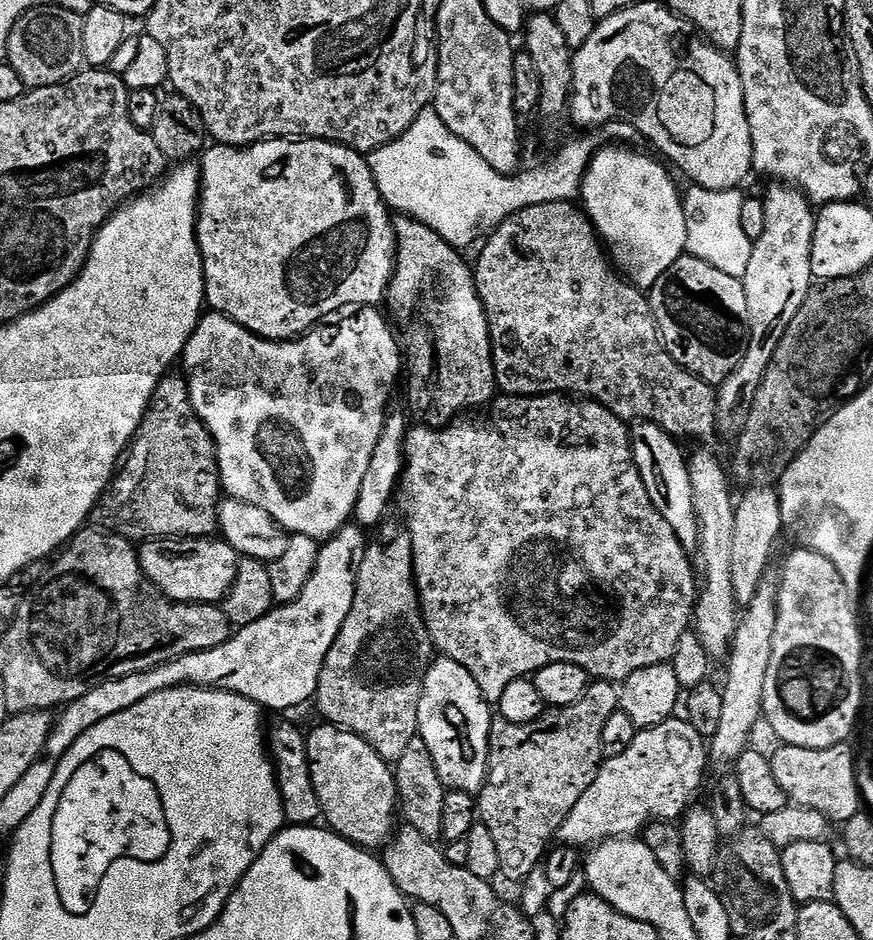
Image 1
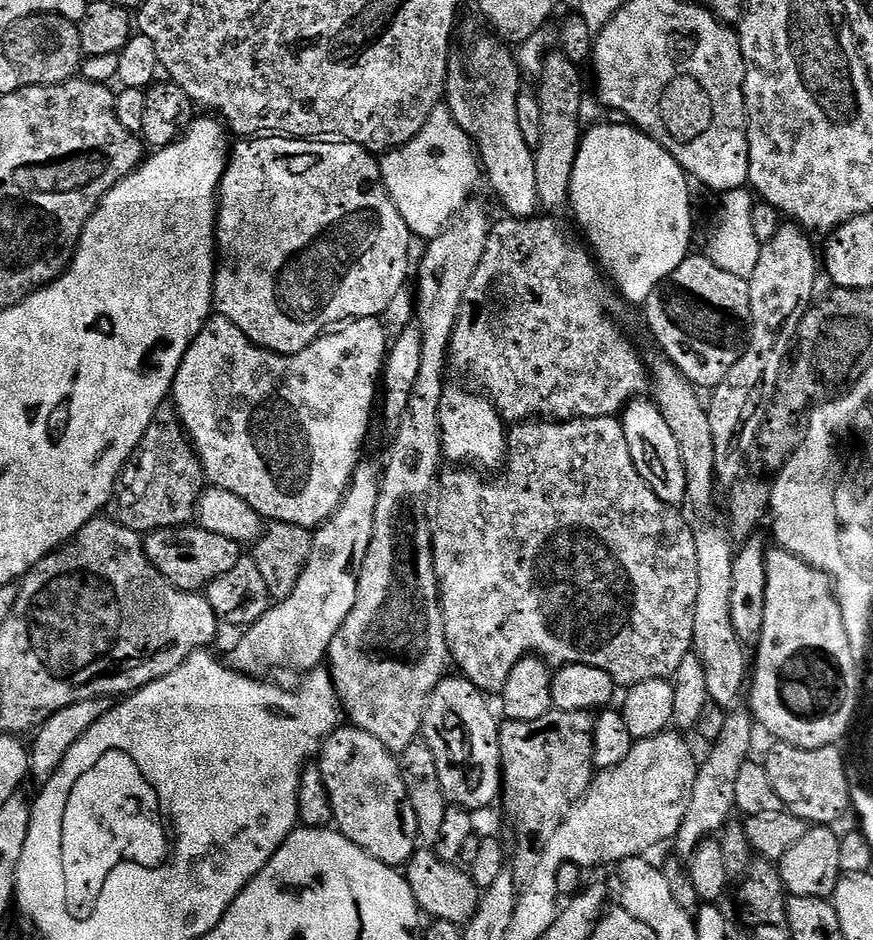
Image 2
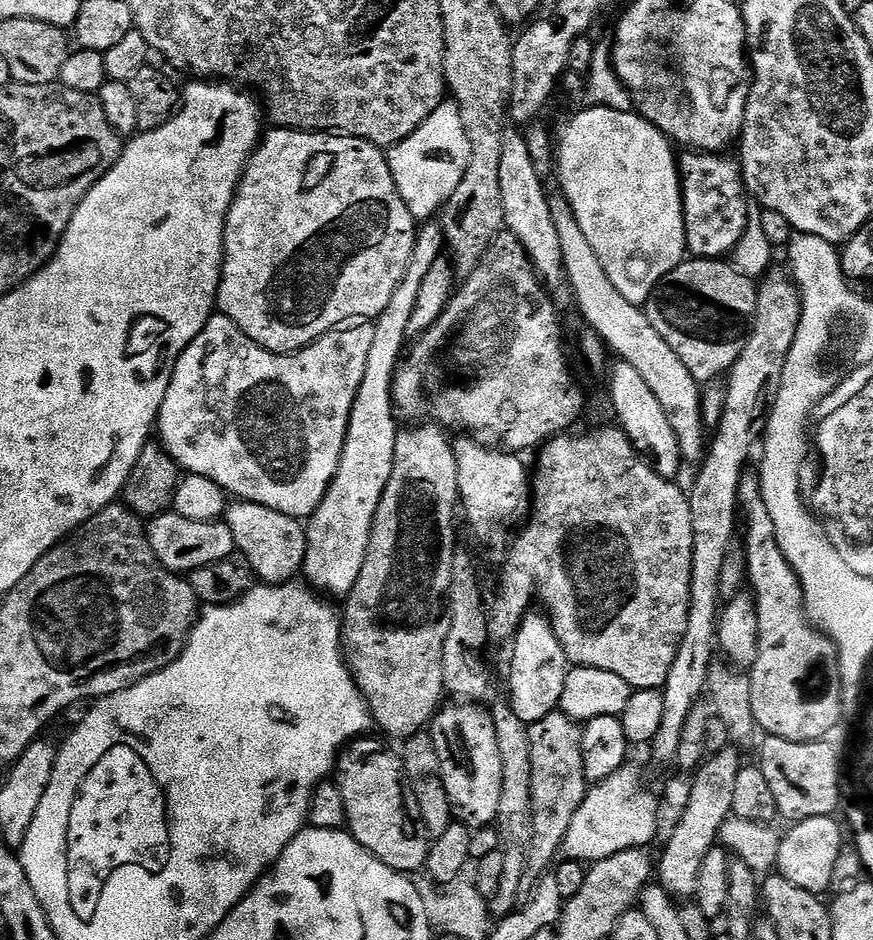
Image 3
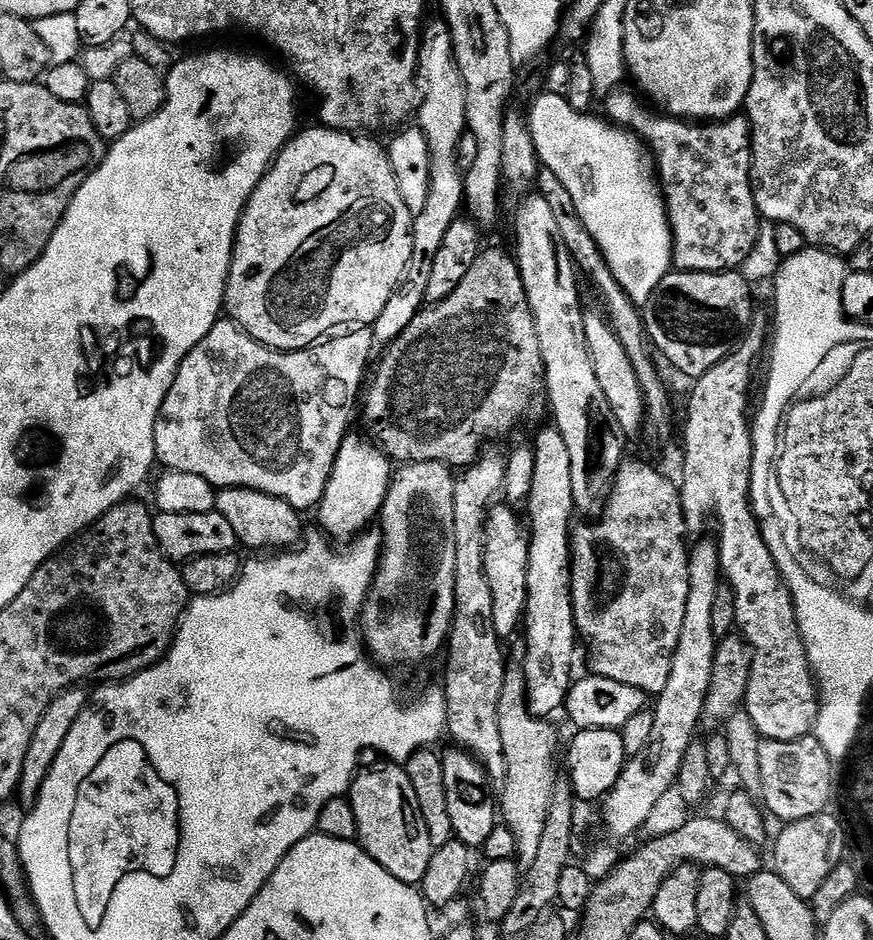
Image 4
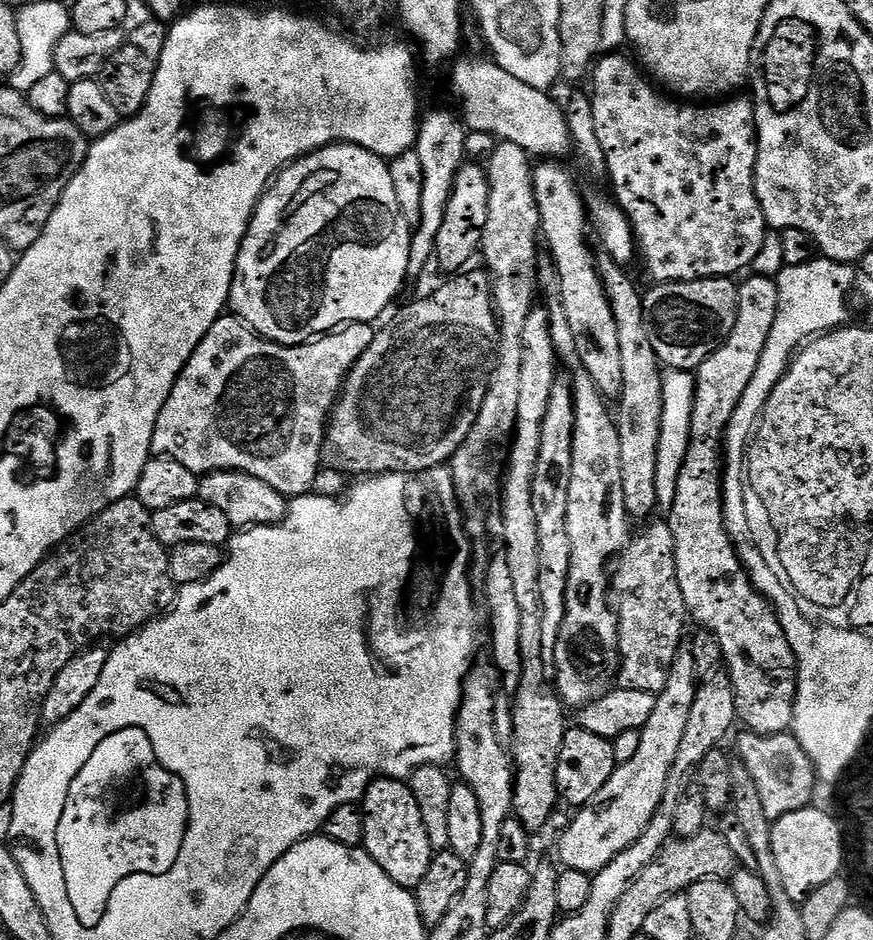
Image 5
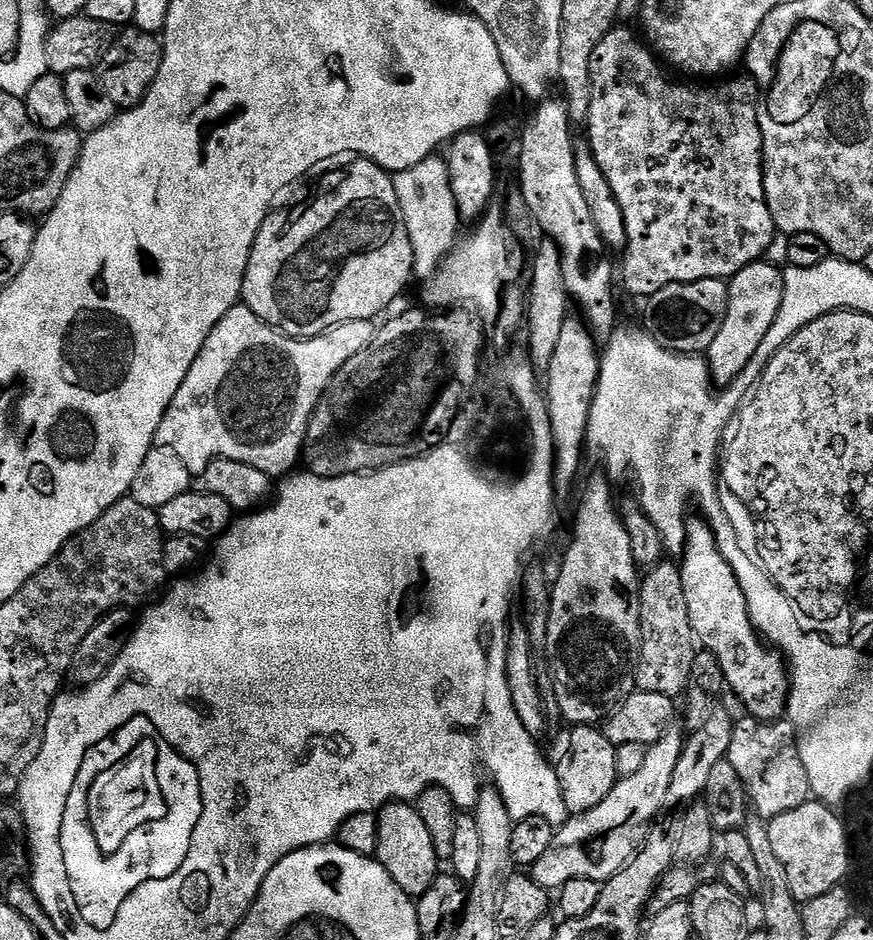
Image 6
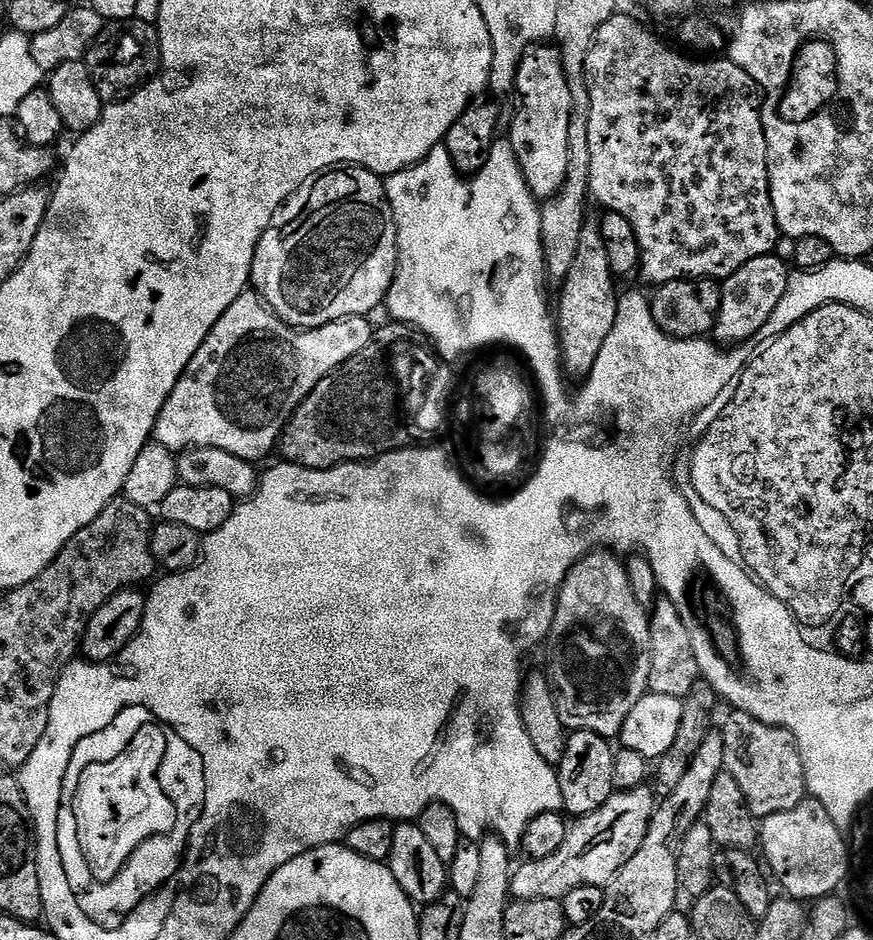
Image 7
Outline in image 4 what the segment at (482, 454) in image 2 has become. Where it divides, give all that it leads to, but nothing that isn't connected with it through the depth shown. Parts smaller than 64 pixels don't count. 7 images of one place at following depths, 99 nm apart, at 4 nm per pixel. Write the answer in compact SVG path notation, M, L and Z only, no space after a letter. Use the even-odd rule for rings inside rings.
M497 503L495 507L489 511L488 521L486 522L486 526L484 527L484 565L486 566L486 582L490 582L490 595L494 598L494 630L502 637L508 638L508 636L512 636L518 629L521 627L522 621L524 619L524 607L526 606L526 602L528 601L528 591L526 590L526 570L528 569L528 537L529 533L526 531L525 525L522 523L520 525L520 520L516 517L516 512L509 506L507 503L500 504Z

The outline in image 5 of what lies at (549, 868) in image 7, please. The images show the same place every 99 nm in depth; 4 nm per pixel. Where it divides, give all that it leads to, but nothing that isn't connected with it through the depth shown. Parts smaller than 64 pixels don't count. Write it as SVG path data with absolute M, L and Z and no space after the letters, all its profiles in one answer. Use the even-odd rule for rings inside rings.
M681 650L676 653L666 686L656 696L650 722L639 729L638 754L634 754L630 762L616 765L610 782L606 782L606 786L594 794L592 801L575 813L576 817L561 834L559 863L564 863L565 869L573 868L589 874L601 872L615 856L629 848L656 817L674 758L678 758L682 738L686 738L686 726L690 723L690 709L694 707L697 687L695 659L691 651Z

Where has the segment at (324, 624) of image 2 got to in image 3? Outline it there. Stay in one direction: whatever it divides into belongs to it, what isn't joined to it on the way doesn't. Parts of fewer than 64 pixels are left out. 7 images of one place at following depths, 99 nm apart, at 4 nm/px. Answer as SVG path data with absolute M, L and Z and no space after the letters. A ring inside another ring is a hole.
M436 222L421 223L416 233L410 266L398 290L394 290L394 298L386 302L386 310L375 317L374 343L370 346L366 374L362 374L362 386L358 388L350 414L340 469L334 474L332 485L328 487L328 493L322 498L318 510L306 524L308 549L302 572L305 577L308 575L307 583L317 593L329 597L347 597L354 590L354 582L358 582L358 574L362 574L376 511L394 470L398 413L392 403L392 383L410 340L408 327L410 317L414 314L414 305L418 303L418 290L430 266L442 259L445 248L443 227Z

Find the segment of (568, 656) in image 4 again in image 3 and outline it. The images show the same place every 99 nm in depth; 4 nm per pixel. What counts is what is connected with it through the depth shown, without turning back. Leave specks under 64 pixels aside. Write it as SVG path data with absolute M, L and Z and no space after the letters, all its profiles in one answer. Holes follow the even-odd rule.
M540 610L529 611L524 617L510 647L512 647L512 665L508 668L510 703L520 721L531 726L559 709L562 686L566 686L570 661L562 650L562 642L558 642L558 634L552 628L552 621Z

